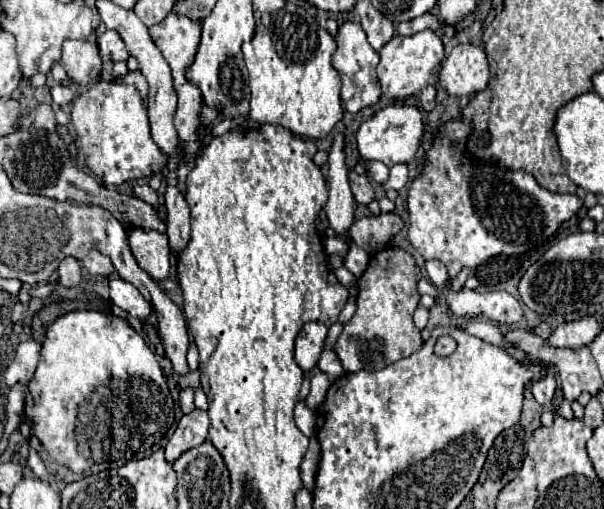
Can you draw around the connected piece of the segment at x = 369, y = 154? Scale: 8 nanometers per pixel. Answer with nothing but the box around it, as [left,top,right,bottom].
[356,105,424,167]

